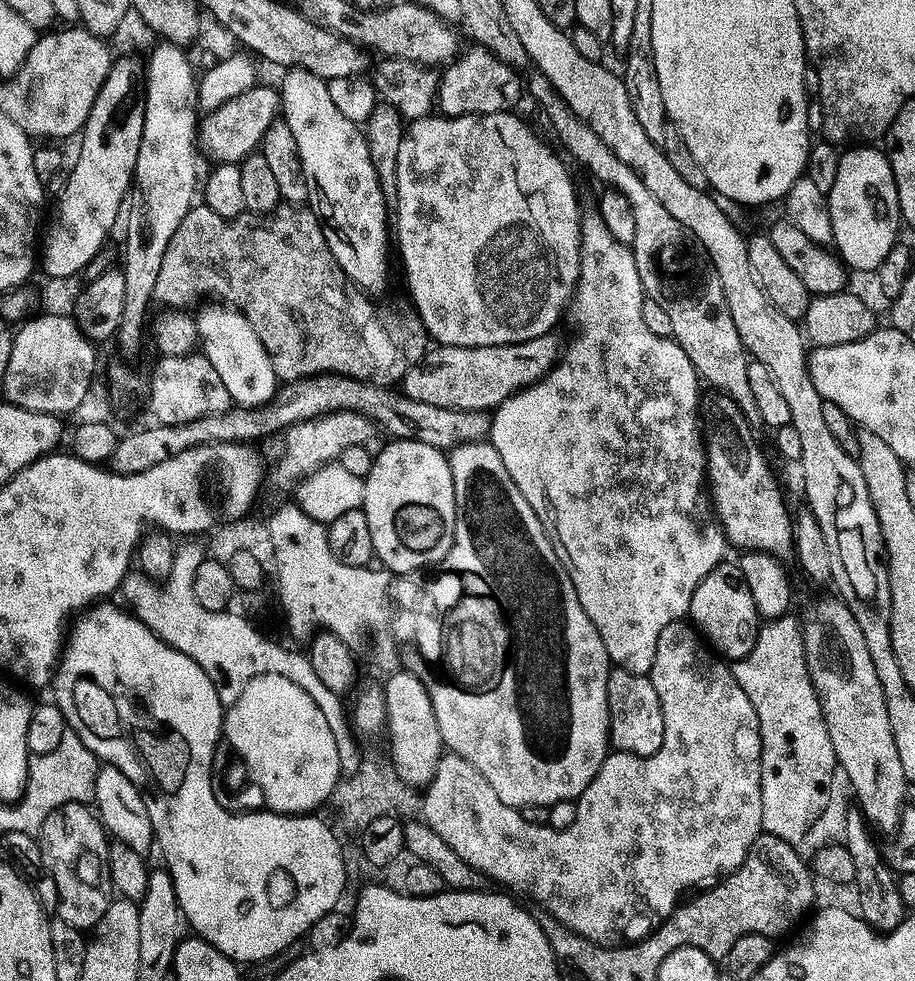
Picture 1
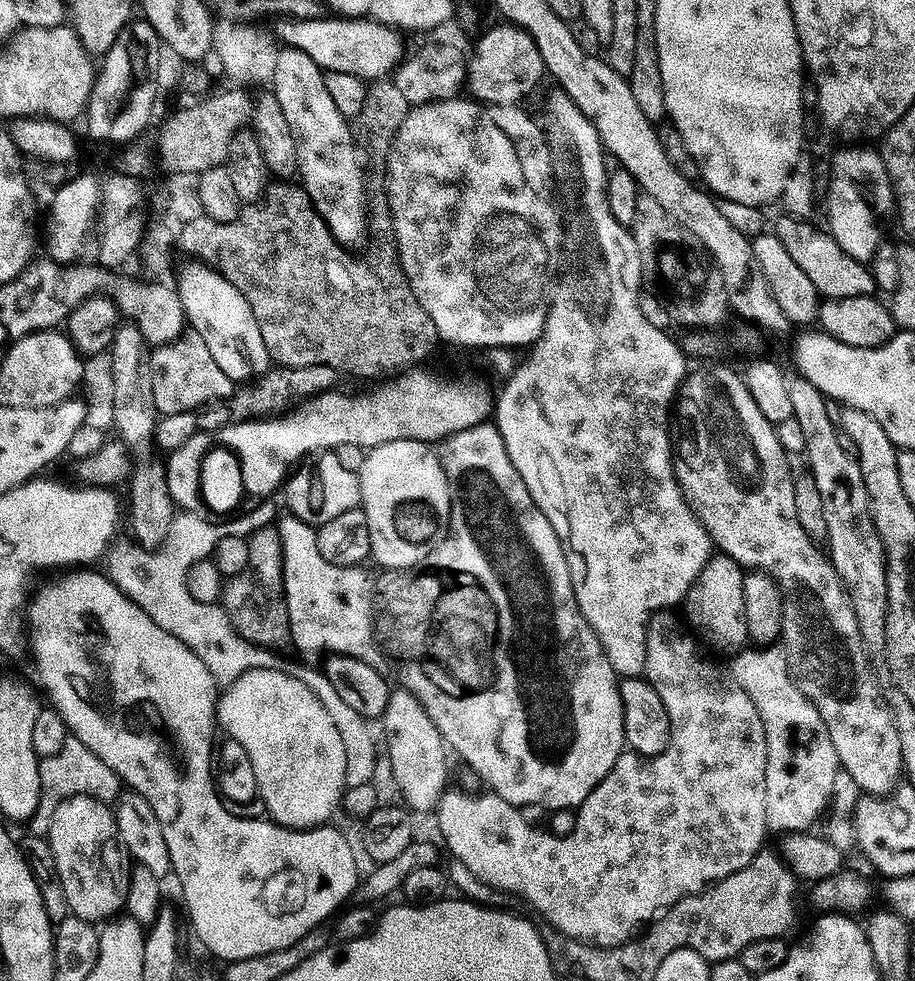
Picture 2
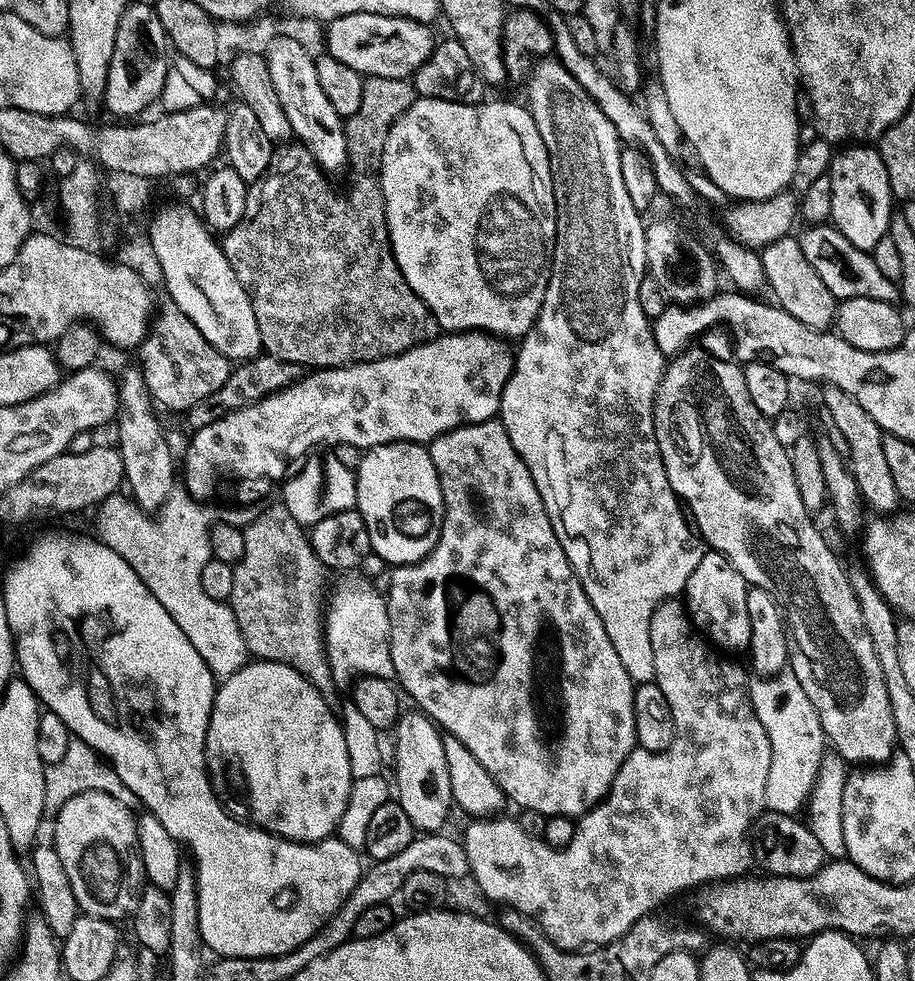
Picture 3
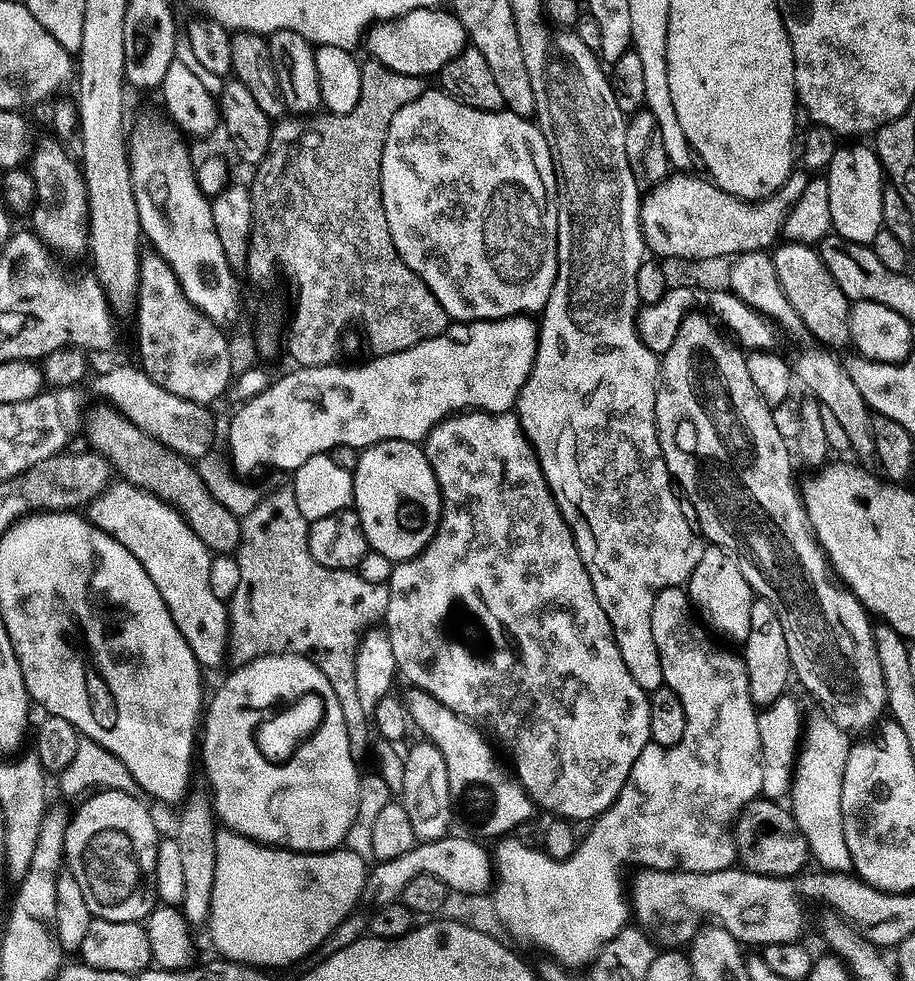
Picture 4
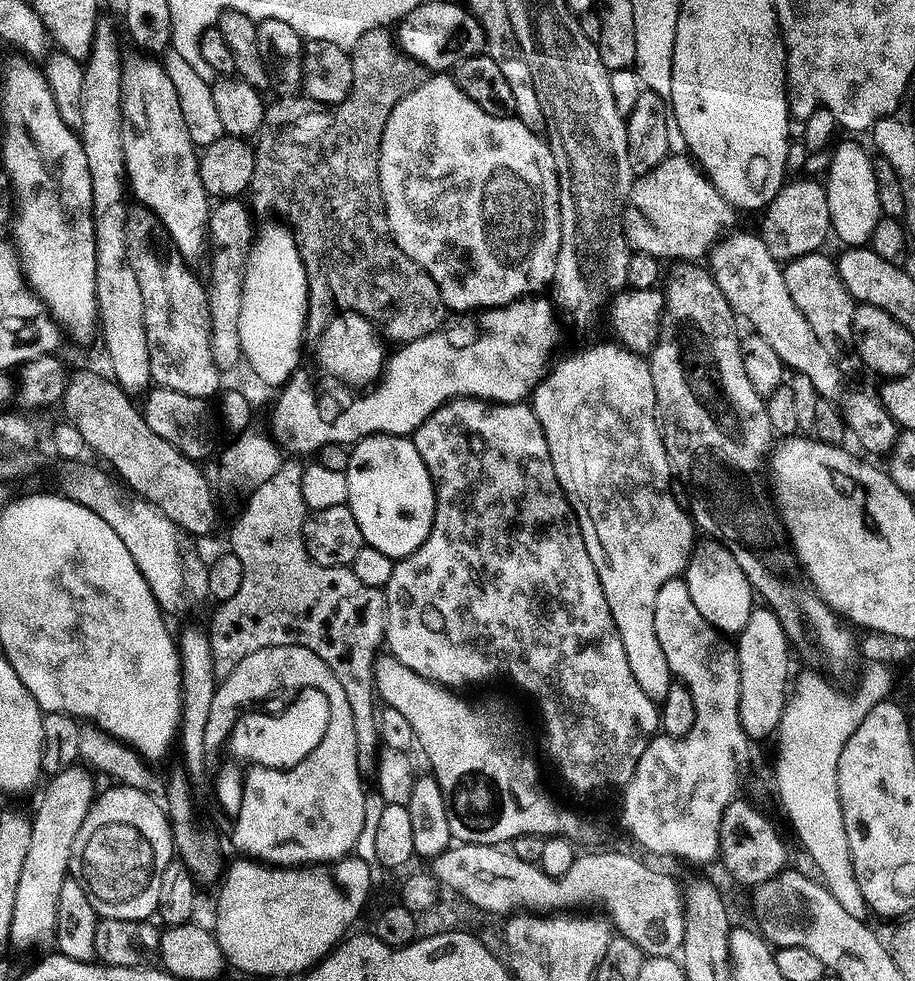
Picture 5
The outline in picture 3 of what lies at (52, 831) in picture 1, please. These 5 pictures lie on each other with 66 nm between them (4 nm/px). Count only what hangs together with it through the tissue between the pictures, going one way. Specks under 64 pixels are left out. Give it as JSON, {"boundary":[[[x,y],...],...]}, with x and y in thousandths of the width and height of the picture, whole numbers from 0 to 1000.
{"boundary":[[[101,807],[78,813],[60,833],[59,863],[91,933],[123,940],[149,933],[160,894],[152,866],[151,832],[144,828],[120,809]]]}

